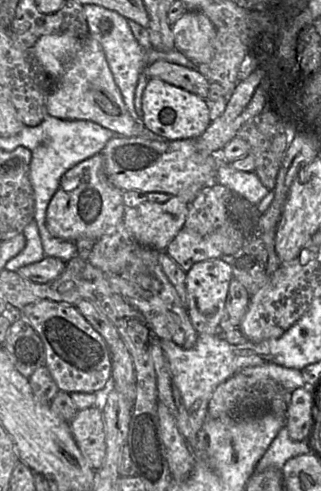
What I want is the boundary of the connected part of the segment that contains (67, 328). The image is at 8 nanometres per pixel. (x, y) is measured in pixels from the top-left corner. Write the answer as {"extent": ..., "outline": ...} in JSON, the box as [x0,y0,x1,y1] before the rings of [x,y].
{"extent":[17,299,112,393],"outline":[[[43,299],[23,307],[17,317],[28,322],[45,348],[45,365],[60,391],[97,393],[109,388],[112,362],[108,344],[76,306]]]}

